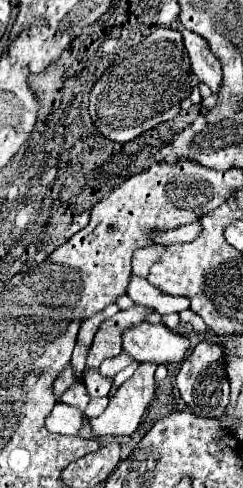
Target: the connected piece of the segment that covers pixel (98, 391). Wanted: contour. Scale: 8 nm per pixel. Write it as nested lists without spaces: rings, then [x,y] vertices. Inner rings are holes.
[[[85,369],[84,384],[87,386],[87,392],[89,392],[91,398],[97,398],[97,396],[105,396],[105,394],[109,394],[109,390],[111,390],[111,382],[113,382],[113,380],[103,378],[98,370],[94,371]]]

